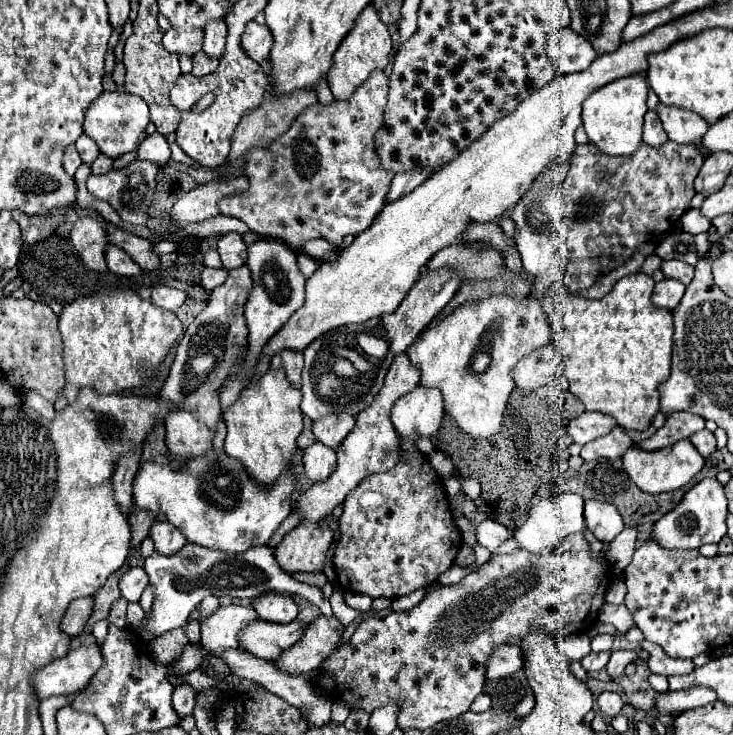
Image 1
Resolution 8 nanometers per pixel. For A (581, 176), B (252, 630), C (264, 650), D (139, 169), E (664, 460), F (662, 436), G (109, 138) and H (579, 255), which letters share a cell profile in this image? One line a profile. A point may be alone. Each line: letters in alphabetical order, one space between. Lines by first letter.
A H
B C
D
E
F
G

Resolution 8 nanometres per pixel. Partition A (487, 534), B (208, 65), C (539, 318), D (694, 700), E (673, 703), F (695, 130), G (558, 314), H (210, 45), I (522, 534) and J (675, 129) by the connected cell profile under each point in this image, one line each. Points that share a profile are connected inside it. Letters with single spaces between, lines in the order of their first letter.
A
B
C
D E
F J
G
H
I

